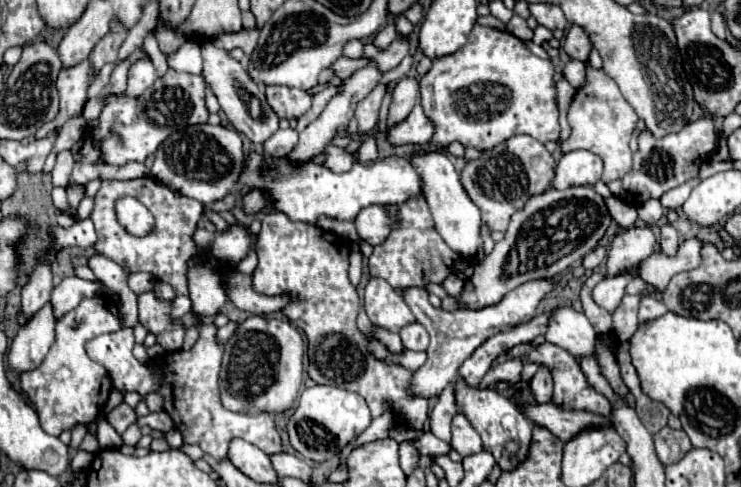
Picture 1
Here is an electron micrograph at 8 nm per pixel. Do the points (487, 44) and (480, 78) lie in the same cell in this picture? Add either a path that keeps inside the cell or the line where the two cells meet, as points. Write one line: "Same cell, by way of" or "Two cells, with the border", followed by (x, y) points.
Same cell, by way of (482, 61)

